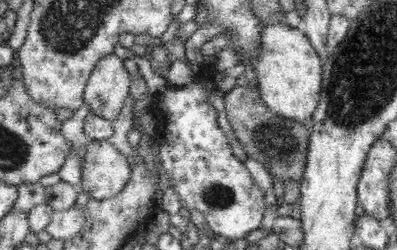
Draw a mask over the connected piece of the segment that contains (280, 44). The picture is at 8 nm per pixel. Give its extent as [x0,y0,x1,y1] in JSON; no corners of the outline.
[253,21,323,124]

